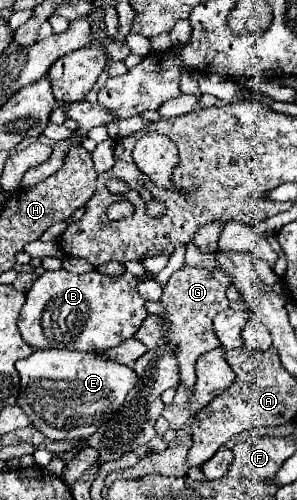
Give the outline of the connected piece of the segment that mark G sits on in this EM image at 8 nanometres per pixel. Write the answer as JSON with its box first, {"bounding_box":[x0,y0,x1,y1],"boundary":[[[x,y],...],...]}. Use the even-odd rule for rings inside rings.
{"bounding_box":[136,264,230,386],"boundary":[[[184,264],[180,270],[176,270],[168,284],[164,286],[164,294],[160,302],[166,308],[168,318],[160,320],[158,316],[148,316],[142,324],[142,328],[136,332],[136,340],[144,342],[148,350],[158,348],[162,344],[172,344],[176,346],[176,358],[180,366],[180,380],[186,386],[194,386],[196,382],[196,360],[208,350],[214,350],[220,346],[214,330],[212,330],[212,320],[218,312],[228,308],[226,300],[226,288],[230,286],[230,280],[226,274],[202,266],[188,266]]]}

